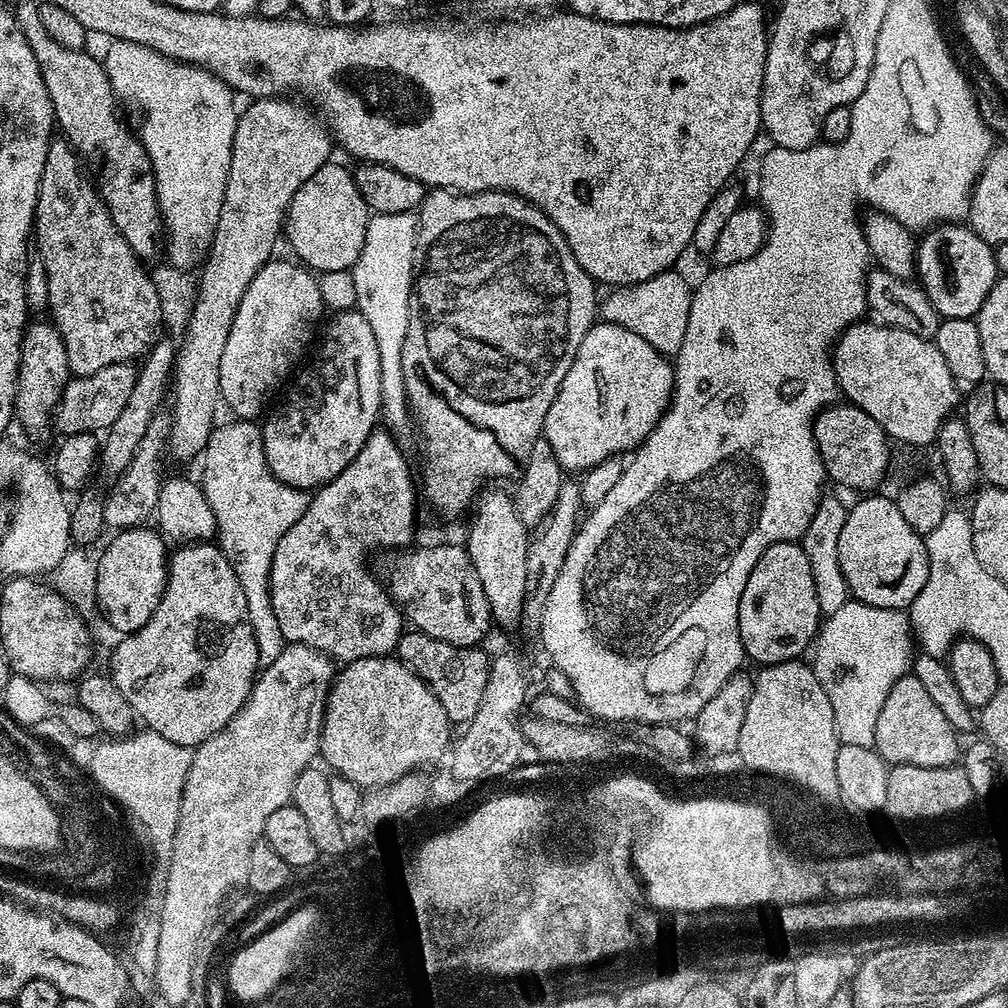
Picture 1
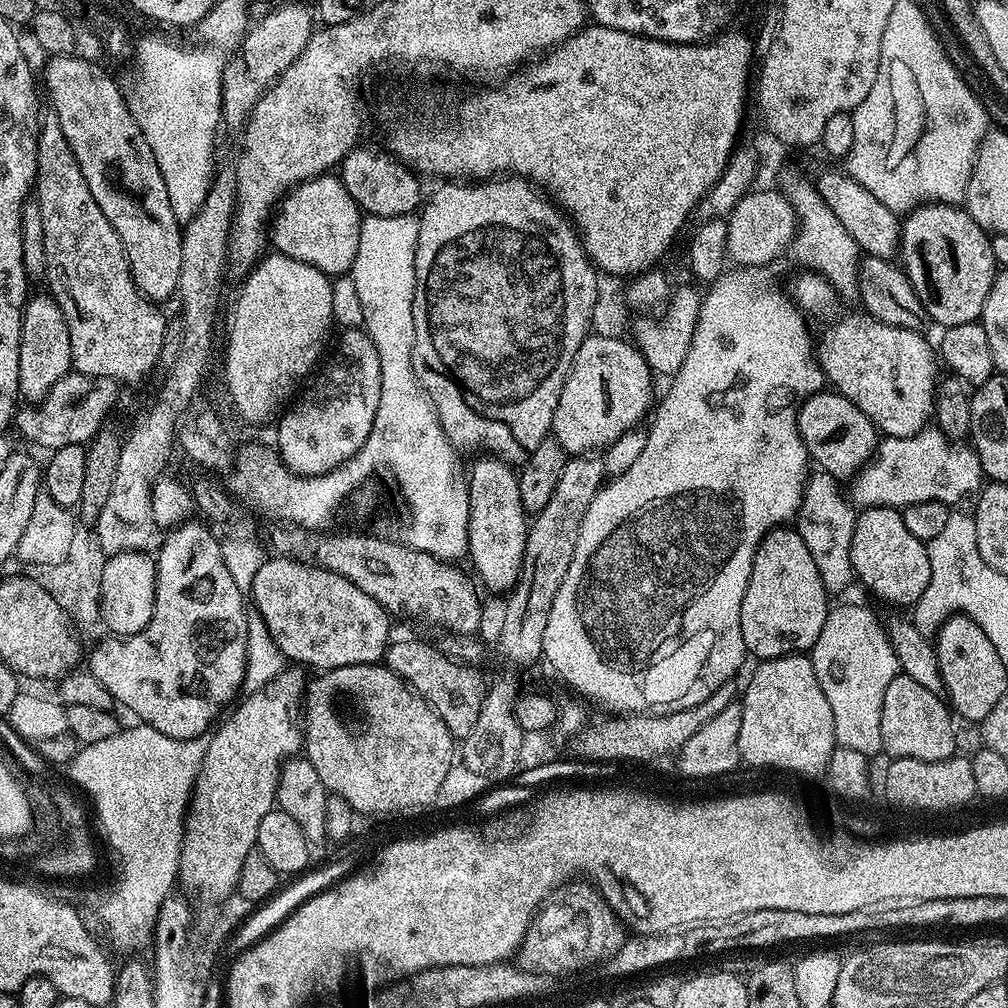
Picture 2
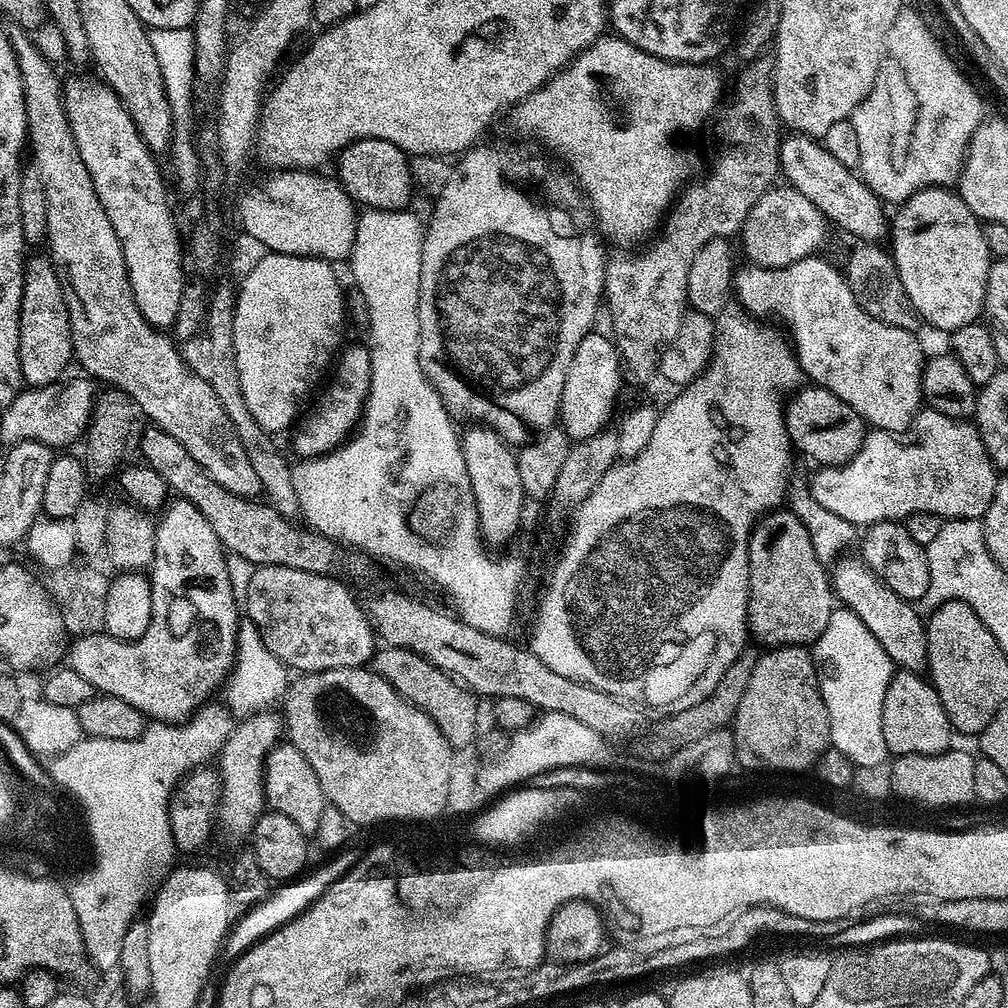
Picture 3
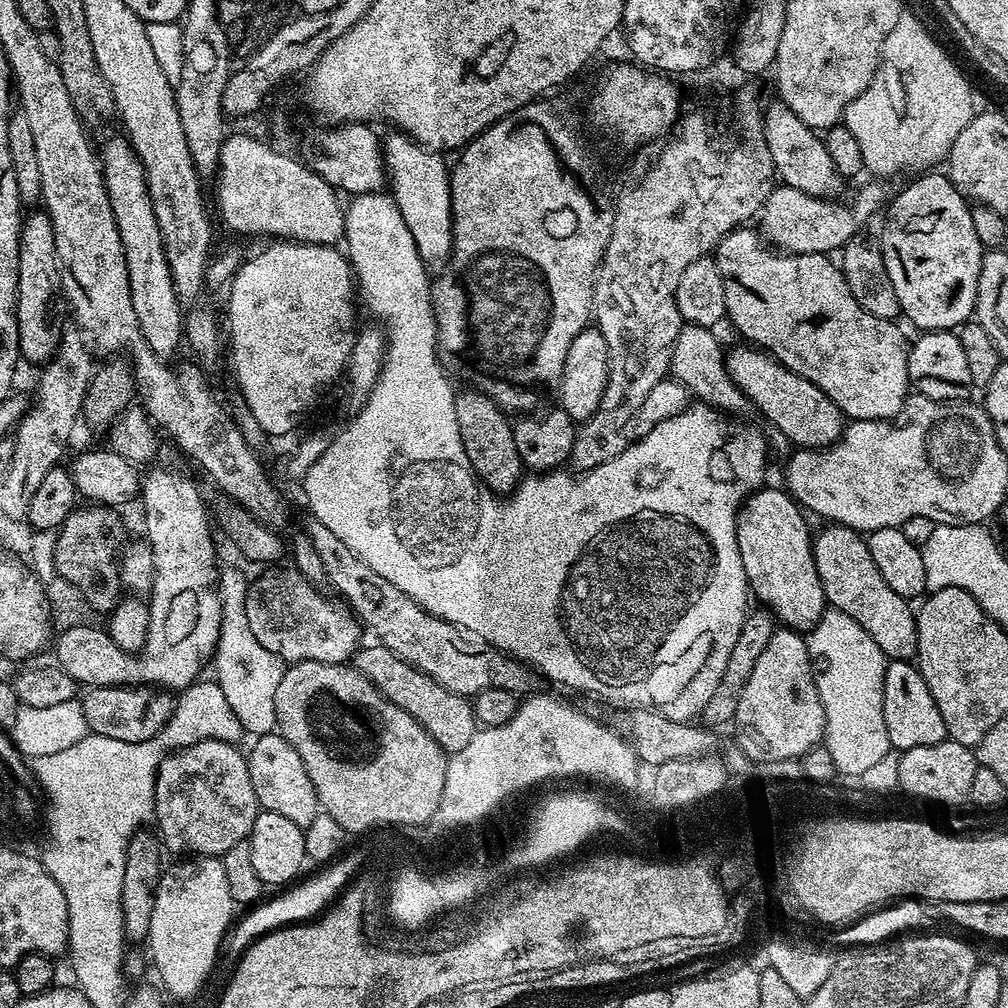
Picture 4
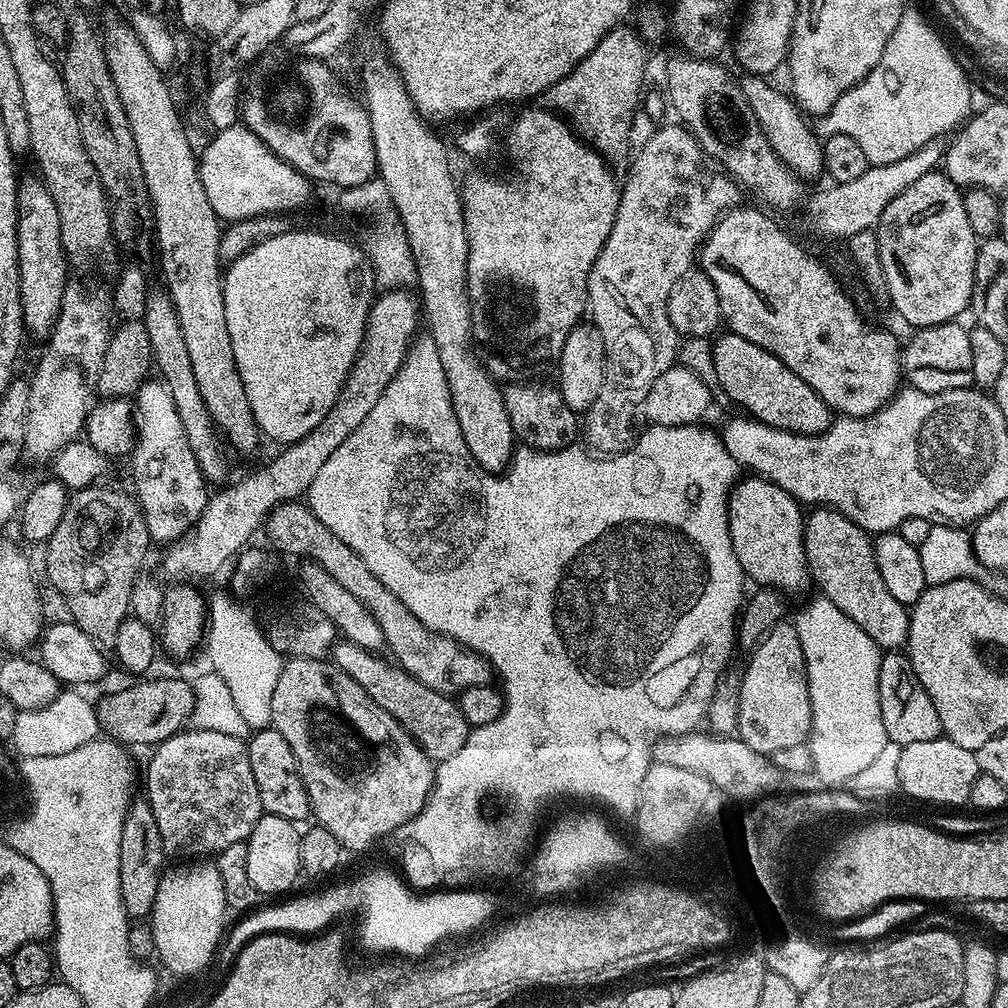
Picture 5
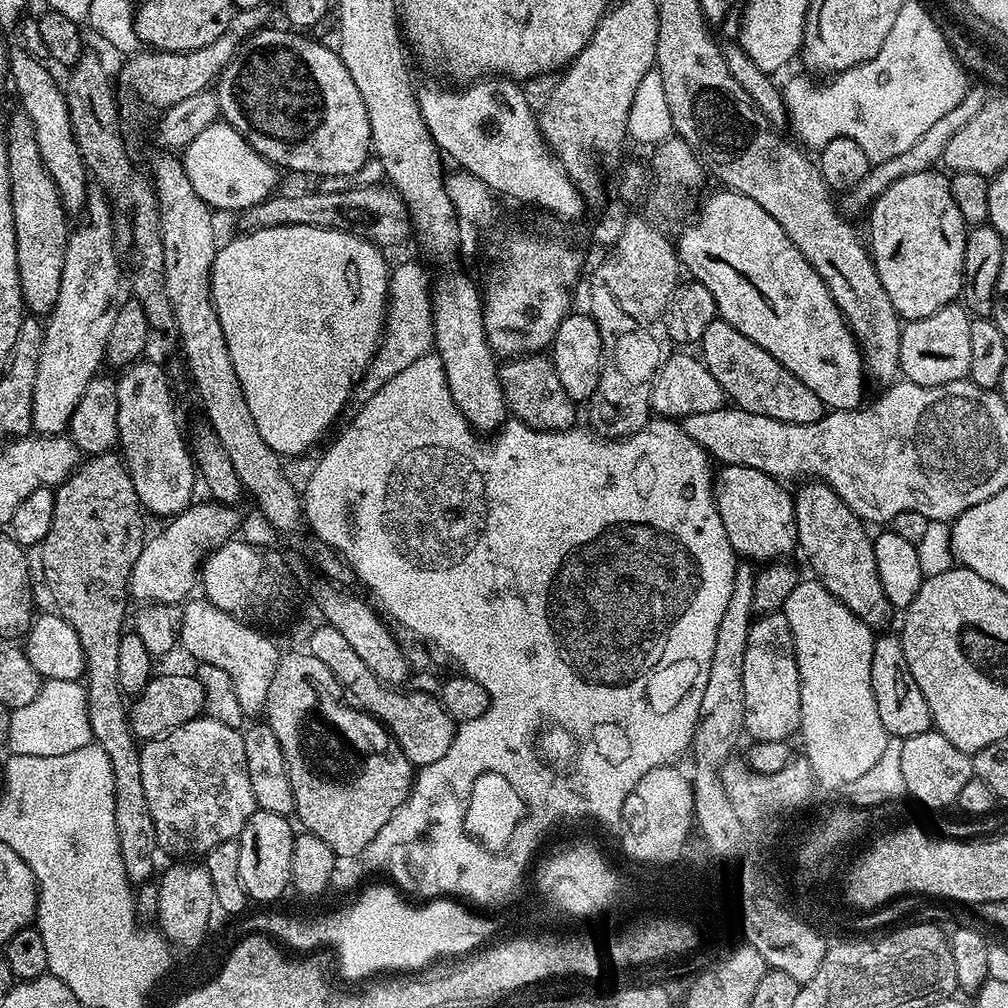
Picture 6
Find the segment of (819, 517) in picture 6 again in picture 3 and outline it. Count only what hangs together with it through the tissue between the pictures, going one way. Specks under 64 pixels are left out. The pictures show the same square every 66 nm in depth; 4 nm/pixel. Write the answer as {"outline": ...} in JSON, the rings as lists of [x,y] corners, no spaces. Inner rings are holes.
{"outline":[[[856,554],[841,555],[831,565],[830,579],[837,601],[854,614],[858,614],[858,618],[862,618],[866,630],[870,630],[870,634],[878,638],[882,650],[886,650],[897,669],[918,673],[927,669],[928,633],[925,621],[914,607],[913,601],[904,600],[898,594],[894,594],[894,590],[882,583]]]}

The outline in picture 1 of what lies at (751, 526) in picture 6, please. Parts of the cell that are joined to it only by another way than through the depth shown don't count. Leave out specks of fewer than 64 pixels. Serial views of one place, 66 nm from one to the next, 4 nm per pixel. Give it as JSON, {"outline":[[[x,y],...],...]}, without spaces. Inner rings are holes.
{"outline":[[[787,540],[767,548],[758,558],[750,578],[746,578],[746,590],[738,602],[738,631],[741,635],[744,655],[756,666],[781,664],[787,660],[801,659],[804,651],[813,647],[822,623],[818,606],[818,590],[814,590],[814,574],[810,574],[810,562],[799,543]]]}

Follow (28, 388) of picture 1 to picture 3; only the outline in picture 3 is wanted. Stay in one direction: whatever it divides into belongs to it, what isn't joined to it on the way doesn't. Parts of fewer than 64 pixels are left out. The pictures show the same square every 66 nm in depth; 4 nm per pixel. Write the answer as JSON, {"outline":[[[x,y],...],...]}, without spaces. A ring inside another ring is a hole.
{"outline":[[[29,255],[24,261],[24,285],[22,286],[22,306],[20,307],[20,375],[28,386],[47,386],[57,383],[65,375],[68,363],[73,363],[72,331],[70,314],[62,290],[62,282],[52,264],[52,257]]]}

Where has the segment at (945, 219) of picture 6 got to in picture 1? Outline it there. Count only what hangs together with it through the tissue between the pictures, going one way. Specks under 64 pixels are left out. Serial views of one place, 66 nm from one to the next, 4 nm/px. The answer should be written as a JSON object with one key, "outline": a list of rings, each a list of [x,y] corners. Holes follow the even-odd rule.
{"outline":[[[960,222],[933,226],[919,237],[916,271],[925,295],[934,310],[944,318],[973,319],[998,279],[993,245],[986,243],[971,227]]]}

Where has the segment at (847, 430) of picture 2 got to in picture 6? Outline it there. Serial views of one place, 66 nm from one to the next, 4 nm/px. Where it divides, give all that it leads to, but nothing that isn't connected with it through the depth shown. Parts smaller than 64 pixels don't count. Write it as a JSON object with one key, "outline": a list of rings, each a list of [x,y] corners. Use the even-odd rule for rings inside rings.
{"outline":[[[717,318],[710,322],[710,326],[706,326],[706,334],[702,334],[698,352],[710,374],[714,374],[714,382],[724,388],[725,397],[737,408],[750,414],[774,418],[778,422],[795,424],[818,422],[826,414],[818,394],[814,394],[806,382],[794,378],[786,366],[779,364],[771,354],[762,350],[762,346],[750,342],[746,334],[734,330],[734,326],[725,320]]]}

